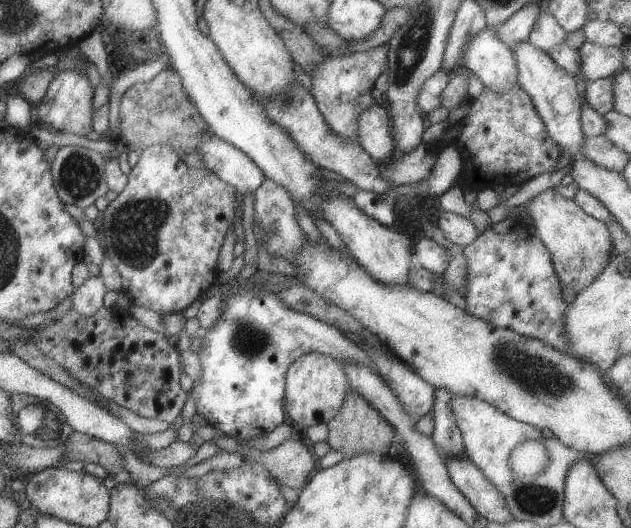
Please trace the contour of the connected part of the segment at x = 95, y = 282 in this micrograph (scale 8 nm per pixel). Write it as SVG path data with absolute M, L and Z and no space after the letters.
M90 277L82 286L75 287L72 294L72 310L83 317L91 317L104 307L104 295L109 291L106 283L98 277Z

